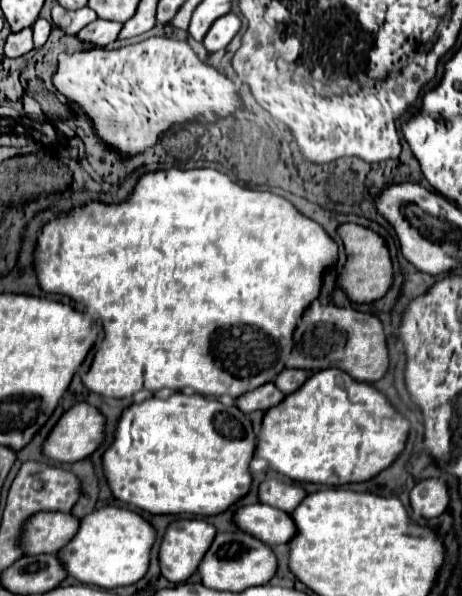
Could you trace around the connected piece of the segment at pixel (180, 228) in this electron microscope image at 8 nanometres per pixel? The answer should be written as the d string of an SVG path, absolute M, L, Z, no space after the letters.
M170 168L150 172L138 180L134 194L122 204L90 202L84 208L72 210L68 216L50 220L38 238L36 250L36 276L42 290L48 294L66 294L76 302L82 302L94 318L100 318L106 338L94 356L94 362L84 378L84 384L92 392L112 398L128 398L140 390L156 394L158 390L164 388L176 392L192 388L204 396L228 394L238 398L250 388L260 388L268 382L274 382L276 376L286 368L286 358L292 348L292 332L296 332L300 316L308 310L308 304L312 304L320 296L324 272L336 268L338 264L340 264L340 248L336 240L318 222L298 212L292 202L272 192L244 188L232 182L224 172L212 168L198 170Z

